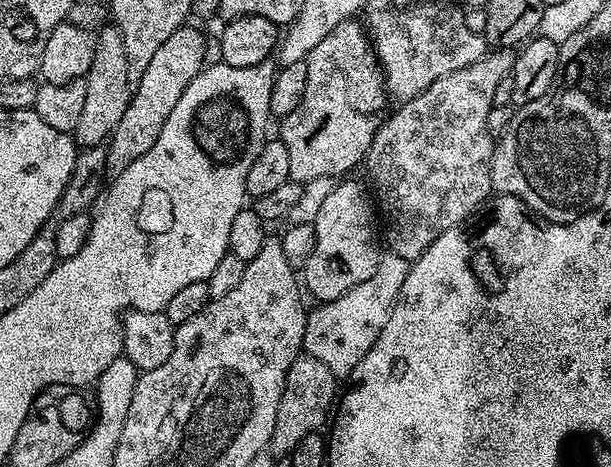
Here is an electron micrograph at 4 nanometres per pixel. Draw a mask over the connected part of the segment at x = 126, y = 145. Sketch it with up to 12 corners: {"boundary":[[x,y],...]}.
{"boundary":[[184,24],[134,83],[105,149],[106,173],[145,156],[181,92],[207,38]]}

